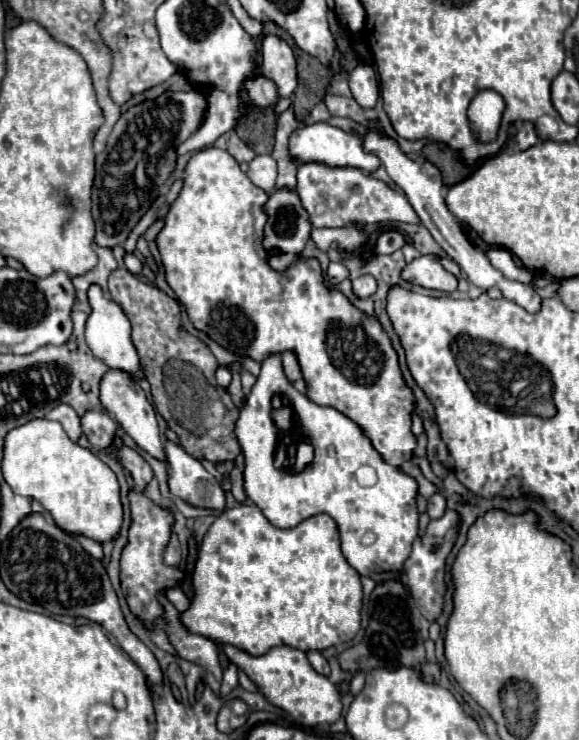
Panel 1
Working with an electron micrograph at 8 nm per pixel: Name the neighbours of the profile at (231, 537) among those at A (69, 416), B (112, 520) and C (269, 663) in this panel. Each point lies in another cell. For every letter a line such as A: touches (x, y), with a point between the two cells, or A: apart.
A: apart
B: apart
C: touches (264, 652)

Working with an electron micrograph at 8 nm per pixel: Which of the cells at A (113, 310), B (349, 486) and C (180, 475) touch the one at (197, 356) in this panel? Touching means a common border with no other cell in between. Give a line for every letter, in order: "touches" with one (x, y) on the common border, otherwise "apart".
A: touches (130, 327)
B: touches (235, 433)
C: touches (187, 453)

